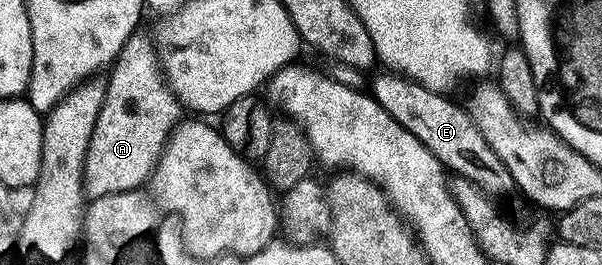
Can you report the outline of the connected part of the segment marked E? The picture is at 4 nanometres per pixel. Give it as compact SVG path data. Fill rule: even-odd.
M380 70L372 80L370 94L398 122L398 126L405 128L434 158L438 158L449 173L466 178L474 182L483 192L500 198L503 192L513 191L514 185L510 178L510 170L502 166L498 154L490 150L486 138L474 126L471 116L463 107L460 108L443 92L435 92L422 86L416 80L409 80L399 72Z

